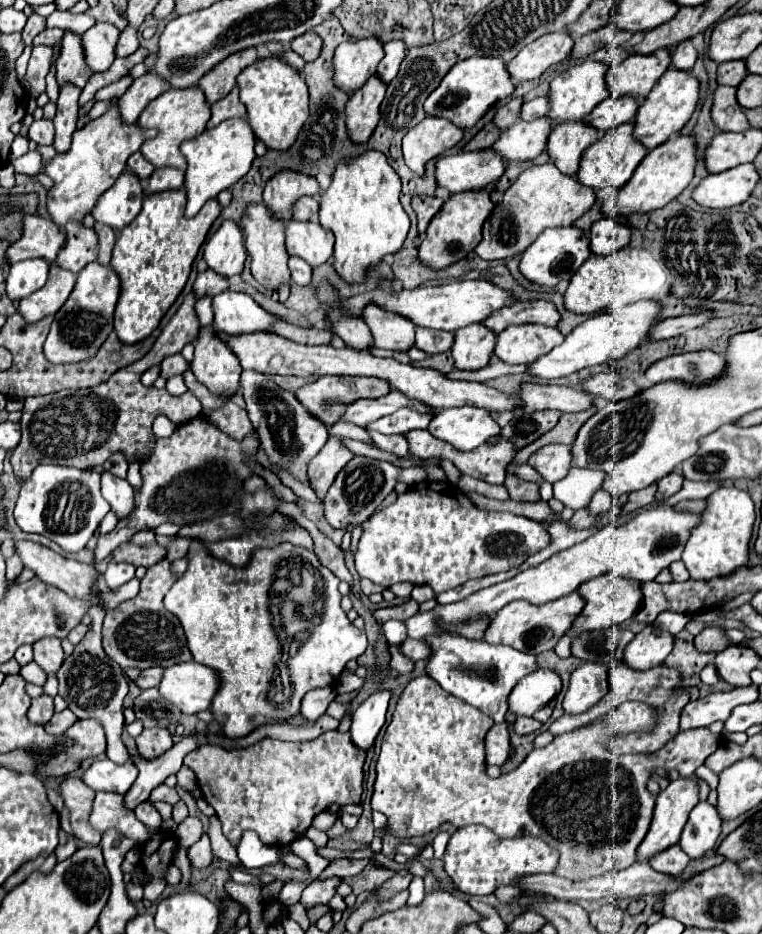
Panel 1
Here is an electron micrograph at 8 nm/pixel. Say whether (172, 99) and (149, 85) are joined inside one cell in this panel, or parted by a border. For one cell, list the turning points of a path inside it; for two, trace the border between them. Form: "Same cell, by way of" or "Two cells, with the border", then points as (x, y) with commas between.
Two cells, with the border (137, 123), (141, 112), (155, 98), (172, 89)

